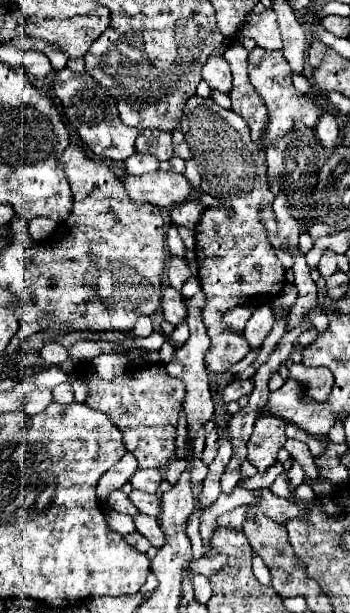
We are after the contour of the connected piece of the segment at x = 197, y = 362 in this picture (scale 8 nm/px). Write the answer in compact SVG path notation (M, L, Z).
M192 296L188 300L188 328L190 328L190 338L186 340L186 344L182 348L178 348L175 351L172 362L168 362L164 368L170 376L174 378L180 378L184 384L186 384L186 396L184 396L184 412L186 412L186 418L188 418L188 430L190 430L190 436L192 436L192 442L202 442L204 438L204 422L212 420L214 416L214 400L212 398L212 392L210 392L210 376L208 376L208 370L206 370L206 364L204 364L204 354L208 352L208 346L210 346L210 338L208 338L208 332L202 318L200 318L200 298Z

